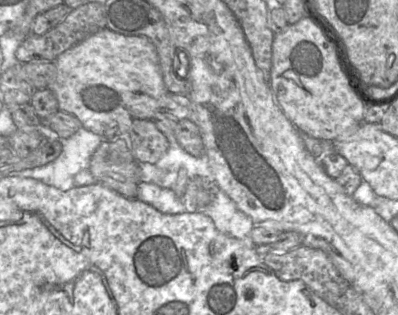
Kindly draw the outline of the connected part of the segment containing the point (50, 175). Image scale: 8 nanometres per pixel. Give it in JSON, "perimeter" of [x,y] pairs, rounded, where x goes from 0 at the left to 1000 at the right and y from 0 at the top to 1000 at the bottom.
{"perimeter":[[[209,403],[181,432],[153,444],[153,489],[131,514],[45,543],[40,559],[93,568],[116,587],[168,606],[186,587],[186,559],[204,540],[221,540],[229,498],[264,441]]]}

